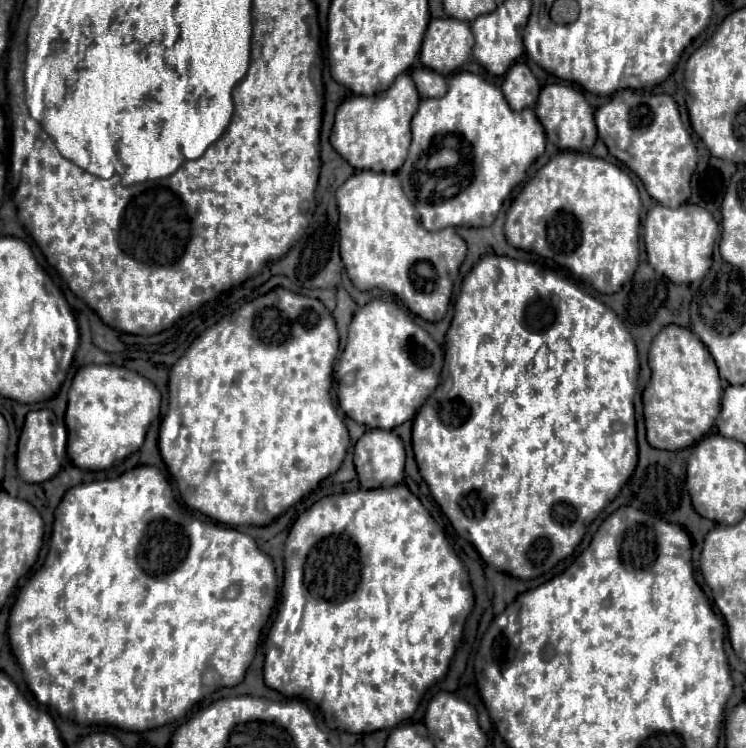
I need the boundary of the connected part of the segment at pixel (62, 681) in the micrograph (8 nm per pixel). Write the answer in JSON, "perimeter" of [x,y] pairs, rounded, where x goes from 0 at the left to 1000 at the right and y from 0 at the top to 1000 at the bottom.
{"perimeter":[[[189,622],[160,635],[157,640],[122,643],[95,651],[84,662],[79,678],[74,680],[74,697],[66,729],[68,731],[60,747],[60,758],[55,758],[39,774],[39,779],[28,785],[15,811],[9,841],[12,860],[23,878],[23,886],[34,902],[39,921],[47,926],[52,940],[76,948],[82,959],[87,959],[90,964],[146,967],[168,977],[200,977],[243,961],[256,948],[256,943],[283,929],[286,924],[296,918],[315,918],[326,910],[328,897],[342,878],[350,841],[355,838],[363,814],[369,809],[371,774],[366,750],[358,739],[353,739],[345,731],[345,726],[334,715],[286,697],[269,699],[256,689],[248,691],[232,664],[229,648],[210,624]]]}

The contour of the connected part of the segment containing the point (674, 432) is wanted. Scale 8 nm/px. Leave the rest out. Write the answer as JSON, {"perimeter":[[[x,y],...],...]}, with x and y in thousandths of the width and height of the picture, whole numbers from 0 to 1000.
{"perimeter":[[[894,434],[873,459],[870,491],[873,509],[862,523],[870,595],[891,603],[926,598],[950,579],[965,551],[969,515],[953,472],[926,440]]]}

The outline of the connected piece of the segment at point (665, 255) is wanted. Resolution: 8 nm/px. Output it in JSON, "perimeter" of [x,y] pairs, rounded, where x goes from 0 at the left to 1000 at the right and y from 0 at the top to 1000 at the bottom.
{"perimeter":[[[918,271],[908,279],[875,274],[865,287],[859,311],[862,311],[870,354],[883,368],[894,370],[905,381],[940,376],[948,368],[948,362],[956,352],[956,346],[953,346],[956,328],[958,328],[958,320],[964,311],[961,295],[956,293],[956,287],[948,279],[929,274],[929,271]]]}

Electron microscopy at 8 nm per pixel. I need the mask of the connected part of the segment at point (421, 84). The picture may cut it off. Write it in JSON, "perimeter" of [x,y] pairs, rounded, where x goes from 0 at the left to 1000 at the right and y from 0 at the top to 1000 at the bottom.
{"perimeter":[[[559,90],[551,95],[554,111],[564,130],[594,130],[599,124],[599,108],[580,92]]]}

